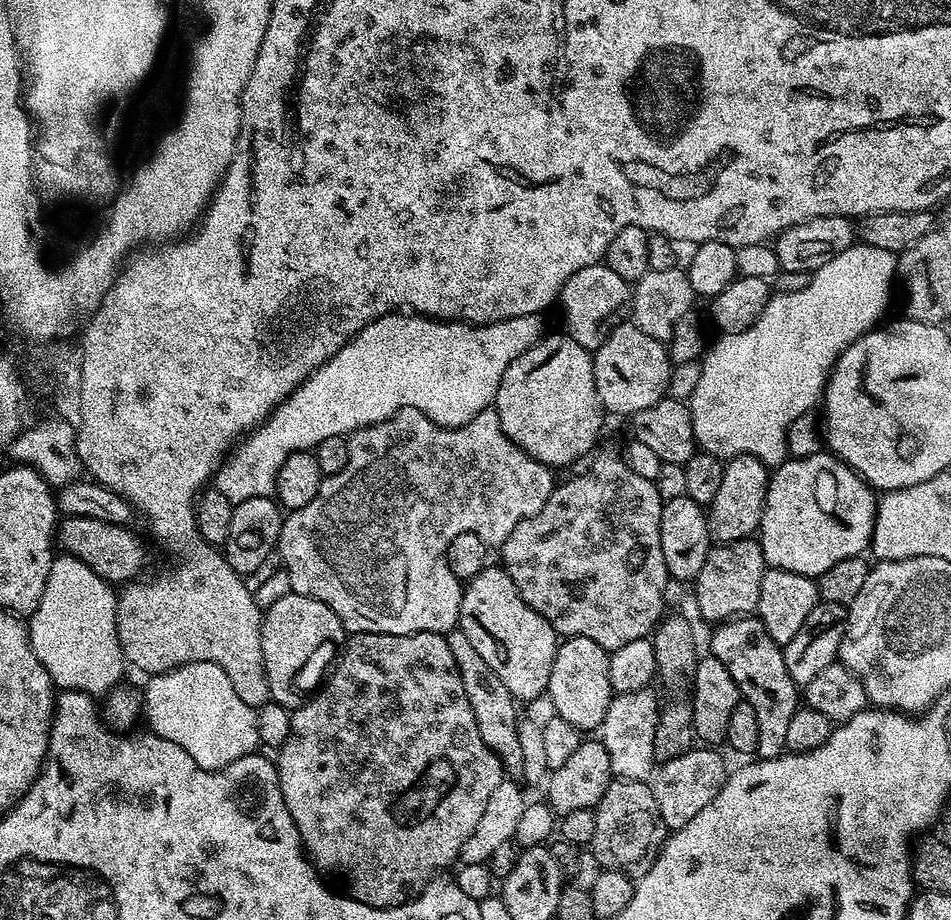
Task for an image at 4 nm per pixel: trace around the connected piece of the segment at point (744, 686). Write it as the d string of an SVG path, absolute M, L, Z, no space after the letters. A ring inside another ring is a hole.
M755 614L738 616L734 620L717 623L713 628L716 629L712 632L711 655L716 656L718 662L726 666L726 670L730 670L730 678L734 678L743 703L754 706L754 715L758 718L758 746L755 755L762 760L781 755L785 751L784 743L786 730L790 727L790 718L794 718L798 707L798 685L794 678L790 678L790 670L786 670L783 647L776 644L770 634L766 634L766 626L762 626L760 617Z

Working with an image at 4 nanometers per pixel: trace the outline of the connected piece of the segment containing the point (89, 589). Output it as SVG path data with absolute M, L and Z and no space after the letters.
M67 554L53 559L46 589L38 604L38 610L29 617L28 629L35 656L42 662L57 689L102 696L119 685L122 668L125 668L126 662L117 638L117 599L115 589L107 581L94 574L81 560Z

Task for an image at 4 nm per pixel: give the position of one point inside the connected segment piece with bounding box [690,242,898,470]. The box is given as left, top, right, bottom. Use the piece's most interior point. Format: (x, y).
(753, 384)

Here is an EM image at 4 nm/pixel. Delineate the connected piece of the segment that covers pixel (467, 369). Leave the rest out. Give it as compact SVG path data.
M535 312L534 314L526 314L518 318L499 320L493 324L470 324L458 320L434 320L419 314L389 314L378 317L374 322L370 322L364 327L357 336L353 336L352 339L348 341L348 344L342 346L342 350L338 350L338 354L330 357L321 368L315 368L279 406L272 410L272 413L261 422L260 427L252 429L250 434L245 435L243 439L233 447L230 455L221 463L214 477L214 487L222 494L226 494L226 498L230 498L233 506L238 502L246 502L244 496L258 498L256 492L267 492L267 494L272 496L273 494L269 492L268 488L271 488L275 493L278 470L282 470L282 462L286 462L286 458L290 453L314 450L323 440L331 436L347 437L349 434L358 431L359 428L365 428L366 426L377 424L386 418L390 418L400 408L417 408L418 410L422 410L422 414L426 414L426 418L430 418L443 428L457 428L466 422L470 422L470 418L482 414L482 410L486 410L495 405L498 386L502 382L502 374L506 374L506 366L510 362L514 362L514 358L518 358L526 350L533 348L539 340L544 339L546 335L544 318L541 313Z

